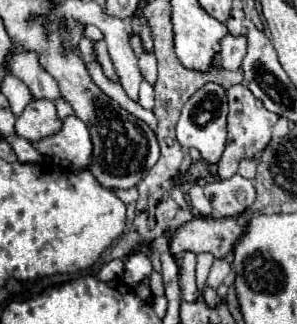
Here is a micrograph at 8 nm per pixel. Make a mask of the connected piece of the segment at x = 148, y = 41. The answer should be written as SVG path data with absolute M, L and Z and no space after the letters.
M132 18L132 30L134 34L140 34L142 36L142 42L144 42L144 48L146 50L152 50L152 36L150 36L150 28L148 28L148 22L144 18Z

